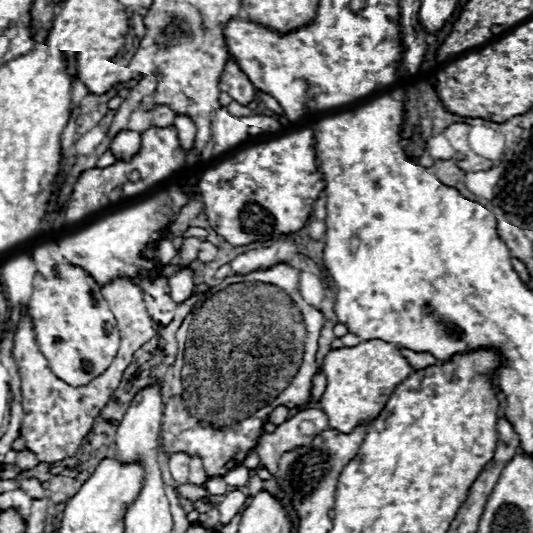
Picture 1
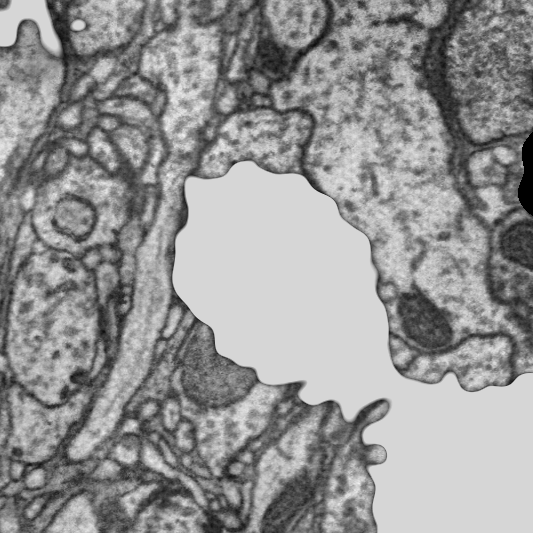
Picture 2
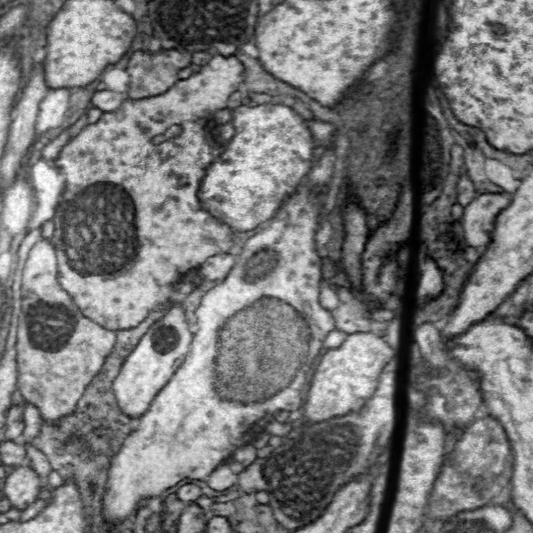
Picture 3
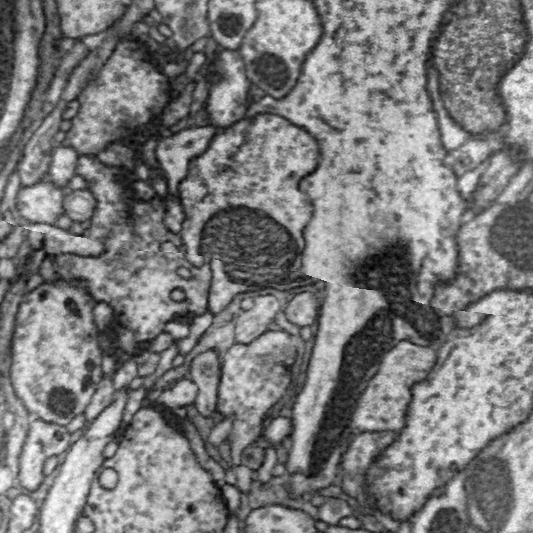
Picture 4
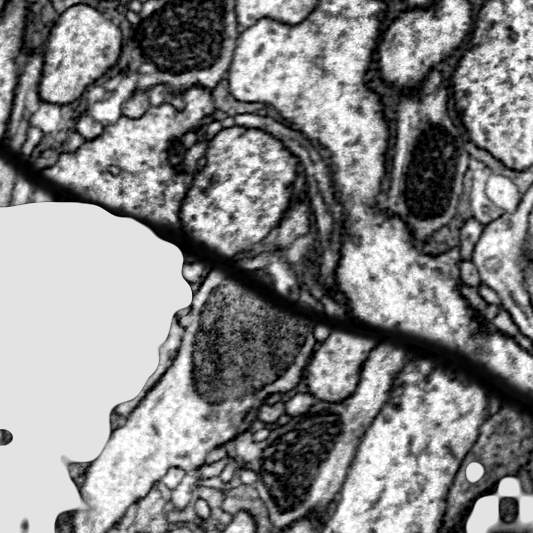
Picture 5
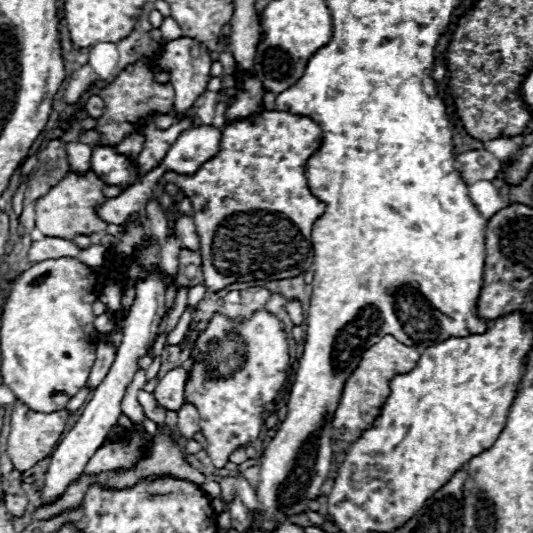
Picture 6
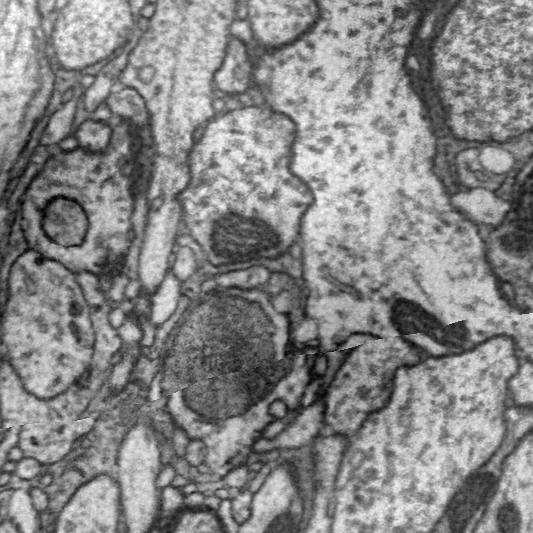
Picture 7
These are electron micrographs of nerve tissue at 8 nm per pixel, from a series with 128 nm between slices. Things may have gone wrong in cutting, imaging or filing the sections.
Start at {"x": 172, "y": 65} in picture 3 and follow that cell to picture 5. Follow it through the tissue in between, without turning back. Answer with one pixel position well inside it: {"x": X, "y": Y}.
{"x": 136, "y": 107}

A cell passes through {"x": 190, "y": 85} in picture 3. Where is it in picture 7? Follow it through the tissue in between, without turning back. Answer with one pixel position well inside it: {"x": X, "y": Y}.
{"x": 102, "y": 184}

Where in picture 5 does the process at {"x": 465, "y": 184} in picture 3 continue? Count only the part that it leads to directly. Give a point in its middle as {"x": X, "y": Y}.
{"x": 471, "y": 231}

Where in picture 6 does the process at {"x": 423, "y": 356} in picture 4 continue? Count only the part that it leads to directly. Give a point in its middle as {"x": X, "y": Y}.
{"x": 365, "y": 391}

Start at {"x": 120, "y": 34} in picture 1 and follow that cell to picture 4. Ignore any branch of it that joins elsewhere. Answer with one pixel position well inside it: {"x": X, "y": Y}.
{"x": 89, "y": 2}

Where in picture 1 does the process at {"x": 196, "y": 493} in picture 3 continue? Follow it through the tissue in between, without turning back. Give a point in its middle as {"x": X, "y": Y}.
{"x": 179, "y": 463}

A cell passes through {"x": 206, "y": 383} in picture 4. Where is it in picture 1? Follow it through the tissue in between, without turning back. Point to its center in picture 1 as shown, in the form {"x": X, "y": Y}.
{"x": 198, "y": 476}

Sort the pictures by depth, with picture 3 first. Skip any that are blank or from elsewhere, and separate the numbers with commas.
3, 5, 1, 7, 2, 6, 4

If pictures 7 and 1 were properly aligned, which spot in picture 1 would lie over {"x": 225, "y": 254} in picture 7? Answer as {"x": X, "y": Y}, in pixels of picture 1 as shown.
{"x": 243, "y": 243}

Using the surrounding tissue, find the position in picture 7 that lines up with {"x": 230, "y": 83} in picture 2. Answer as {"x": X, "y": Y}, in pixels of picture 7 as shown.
{"x": 220, "y": 85}

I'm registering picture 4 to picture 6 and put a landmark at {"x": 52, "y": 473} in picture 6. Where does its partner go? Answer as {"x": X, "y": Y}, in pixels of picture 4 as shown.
{"x": 64, "y": 476}

